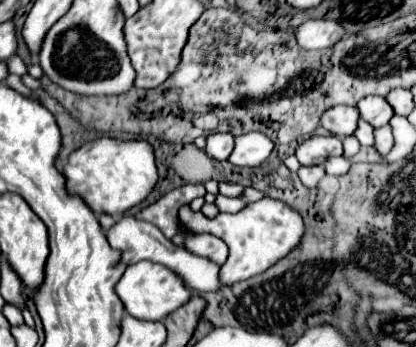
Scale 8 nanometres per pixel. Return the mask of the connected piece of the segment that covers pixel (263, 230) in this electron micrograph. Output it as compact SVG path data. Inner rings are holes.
M262 197L260 201L246 205L238 213L220 213L214 219L208 219L202 213L194 213L186 205L180 209L180 221L188 229L196 233L212 233L228 245L230 249L228 263L224 263L220 269L220 281L224 285L234 285L234 283L240 283L240 281L246 281L250 277L264 273L276 261L286 257L296 245L300 245L306 233L306 225L300 213L294 207L286 205L284 201L270 199L270 197Z

